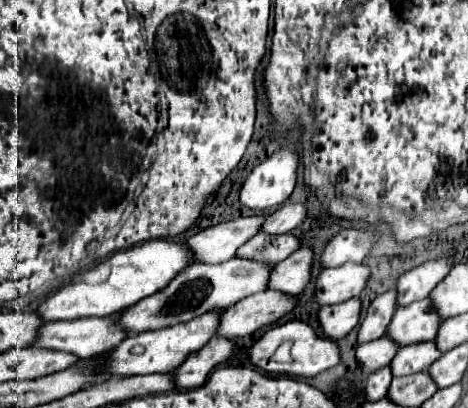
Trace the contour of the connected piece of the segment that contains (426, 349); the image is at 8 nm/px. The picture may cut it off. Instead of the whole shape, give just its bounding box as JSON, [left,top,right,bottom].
[391,341,441,377]

